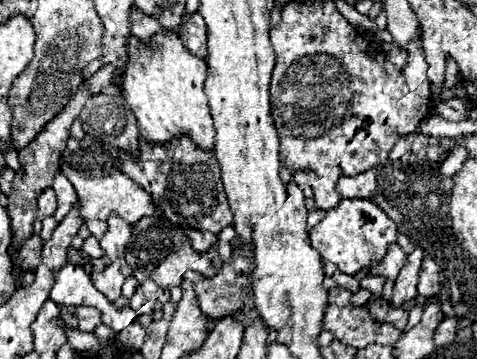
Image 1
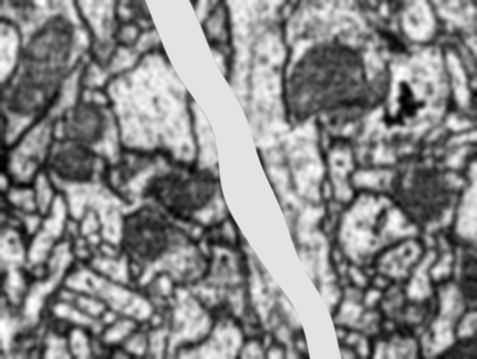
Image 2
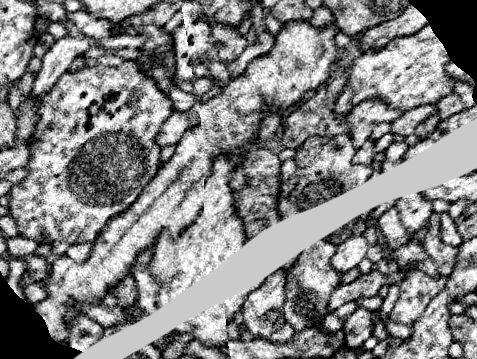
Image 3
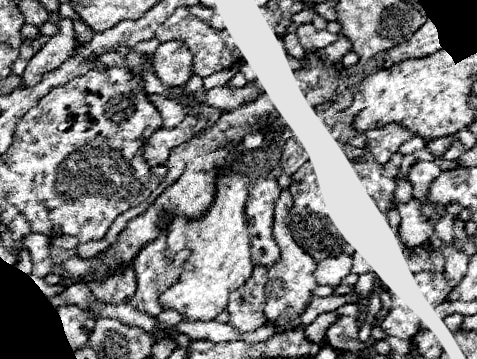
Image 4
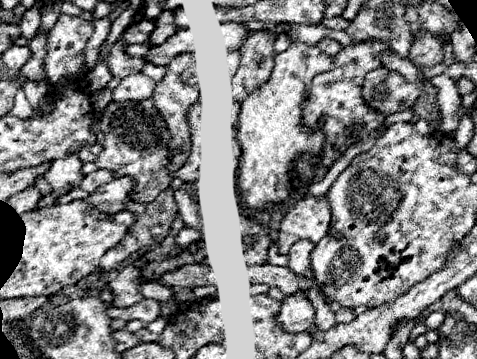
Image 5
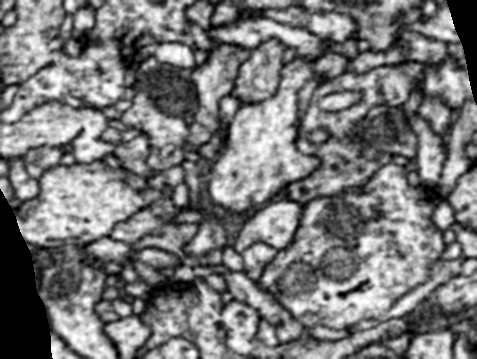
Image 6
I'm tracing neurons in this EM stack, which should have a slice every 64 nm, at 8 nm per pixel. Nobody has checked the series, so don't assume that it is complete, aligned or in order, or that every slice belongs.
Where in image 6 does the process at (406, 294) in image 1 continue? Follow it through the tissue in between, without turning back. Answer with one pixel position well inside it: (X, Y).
(176, 349)

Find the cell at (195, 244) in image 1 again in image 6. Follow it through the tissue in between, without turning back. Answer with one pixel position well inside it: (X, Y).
(213, 80)

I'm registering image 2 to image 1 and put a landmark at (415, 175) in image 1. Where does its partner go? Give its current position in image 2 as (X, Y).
(433, 172)

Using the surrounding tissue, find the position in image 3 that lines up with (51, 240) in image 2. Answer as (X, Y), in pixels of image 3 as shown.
(381, 275)

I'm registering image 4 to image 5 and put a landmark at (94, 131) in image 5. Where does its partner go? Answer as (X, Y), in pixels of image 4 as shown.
(395, 210)

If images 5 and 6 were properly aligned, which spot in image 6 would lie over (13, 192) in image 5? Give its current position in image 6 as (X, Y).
(40, 138)

